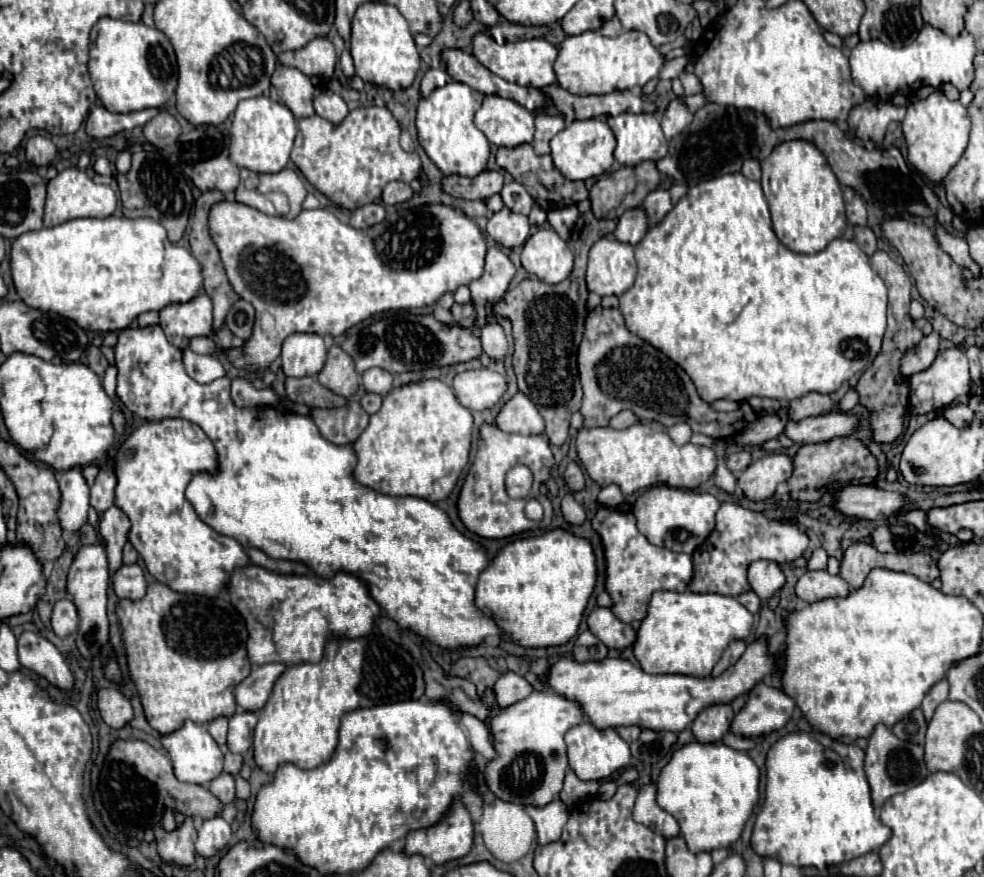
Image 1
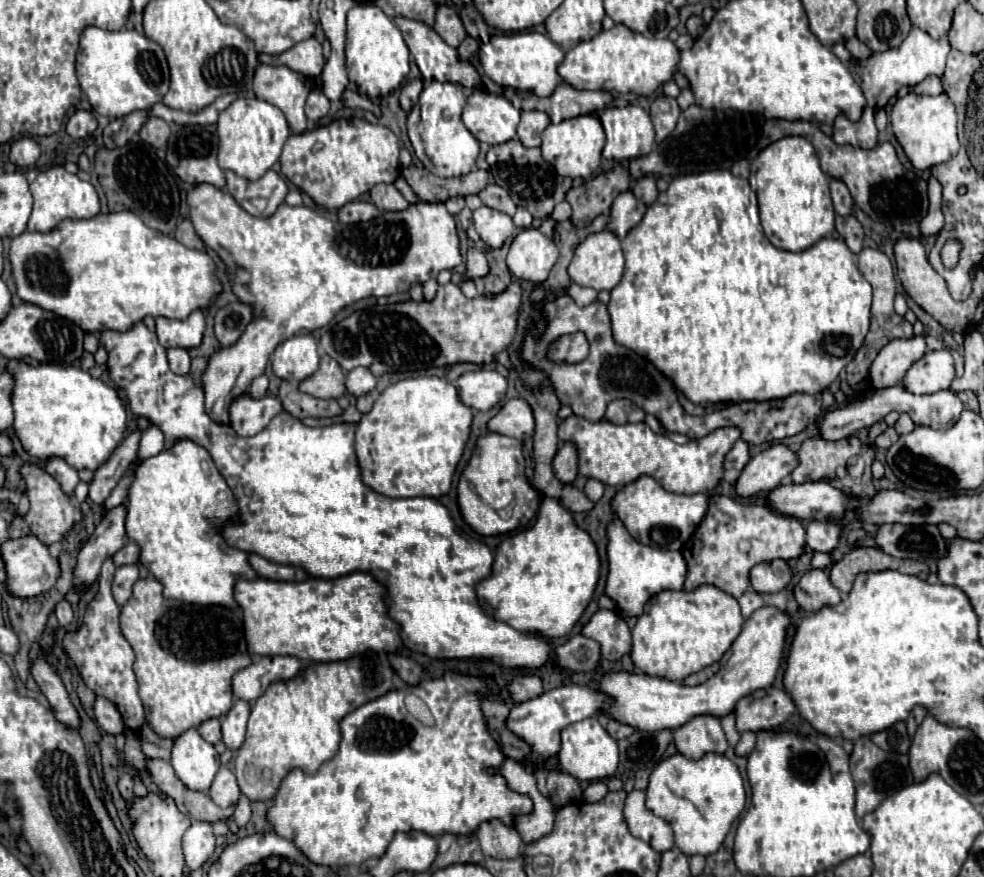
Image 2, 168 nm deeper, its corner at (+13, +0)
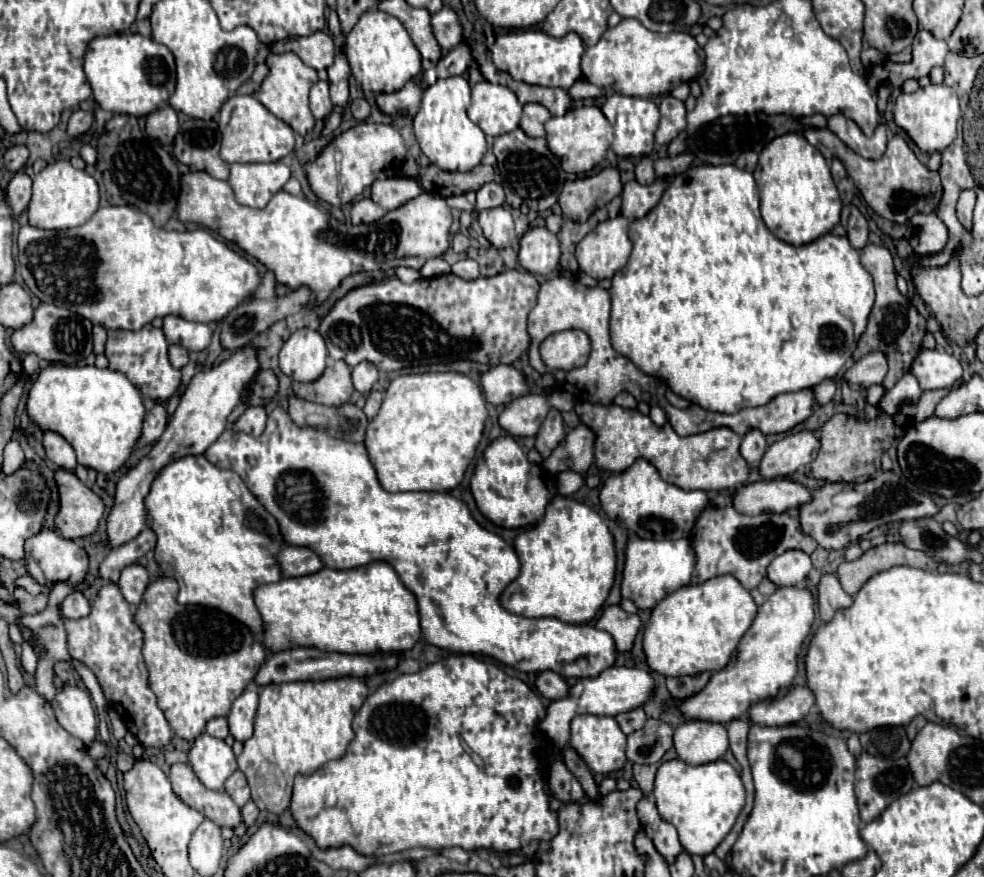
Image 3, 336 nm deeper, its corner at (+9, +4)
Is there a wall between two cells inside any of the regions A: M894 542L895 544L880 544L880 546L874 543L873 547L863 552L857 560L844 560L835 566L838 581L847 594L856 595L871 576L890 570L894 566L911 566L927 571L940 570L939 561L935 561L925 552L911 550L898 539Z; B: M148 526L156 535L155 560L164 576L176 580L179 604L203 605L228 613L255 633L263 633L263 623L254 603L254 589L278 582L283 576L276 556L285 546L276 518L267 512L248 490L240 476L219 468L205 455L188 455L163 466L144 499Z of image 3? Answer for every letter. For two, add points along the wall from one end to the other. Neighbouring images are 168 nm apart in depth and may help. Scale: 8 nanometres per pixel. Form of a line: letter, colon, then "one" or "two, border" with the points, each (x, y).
A: one
B: one

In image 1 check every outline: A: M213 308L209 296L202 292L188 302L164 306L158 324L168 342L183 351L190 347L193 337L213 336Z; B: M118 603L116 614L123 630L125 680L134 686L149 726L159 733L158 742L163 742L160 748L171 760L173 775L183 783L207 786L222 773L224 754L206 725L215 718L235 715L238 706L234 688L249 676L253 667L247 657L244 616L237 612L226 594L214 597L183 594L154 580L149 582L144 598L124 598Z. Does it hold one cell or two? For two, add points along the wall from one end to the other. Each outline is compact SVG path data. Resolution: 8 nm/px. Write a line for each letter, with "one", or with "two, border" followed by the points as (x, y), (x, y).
A: one
B: two, border (205, 725), (187, 719), (178, 728), (159, 737)

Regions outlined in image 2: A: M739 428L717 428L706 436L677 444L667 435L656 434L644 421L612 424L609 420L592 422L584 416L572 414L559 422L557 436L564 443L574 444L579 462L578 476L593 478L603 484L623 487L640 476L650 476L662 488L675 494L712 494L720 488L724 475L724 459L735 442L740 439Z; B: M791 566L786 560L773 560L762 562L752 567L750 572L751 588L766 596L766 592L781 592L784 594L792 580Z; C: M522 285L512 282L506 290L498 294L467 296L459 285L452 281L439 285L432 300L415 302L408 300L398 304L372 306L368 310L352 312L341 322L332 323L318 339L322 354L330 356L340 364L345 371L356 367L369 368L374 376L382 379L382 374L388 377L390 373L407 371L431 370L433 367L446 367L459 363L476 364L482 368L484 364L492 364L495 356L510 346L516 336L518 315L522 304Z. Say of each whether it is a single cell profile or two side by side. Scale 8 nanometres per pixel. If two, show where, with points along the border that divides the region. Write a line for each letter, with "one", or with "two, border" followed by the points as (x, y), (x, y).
A: one
B: one
C: one

